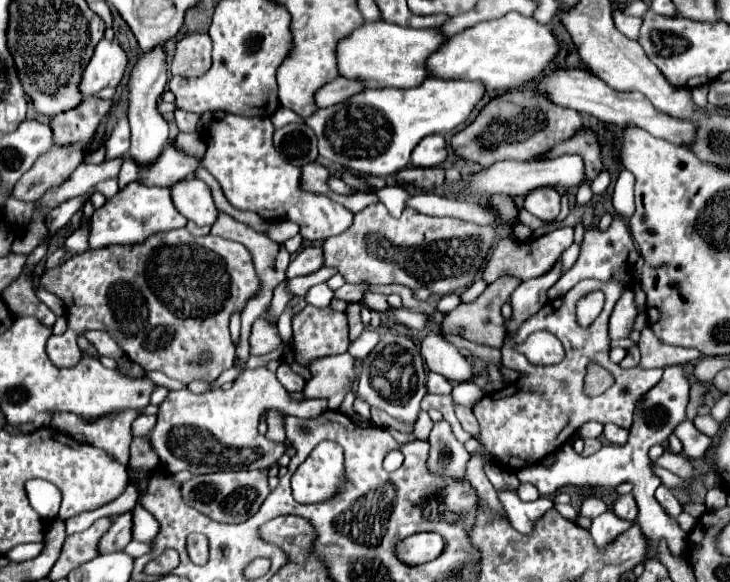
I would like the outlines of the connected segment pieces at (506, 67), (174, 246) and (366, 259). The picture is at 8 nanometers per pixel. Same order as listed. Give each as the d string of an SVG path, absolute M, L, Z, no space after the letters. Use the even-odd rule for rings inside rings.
M510 12L498 20L478 22L460 34L446 38L440 48L426 58L424 66L430 76L442 80L480 82L488 92L492 92L502 88L510 90L534 80L544 72L556 52L558 40L548 26L518 12Z
M186 228L152 234L144 242L130 248L106 246L98 250L86 250L68 258L62 266L42 274L40 284L48 292L60 296L66 304L68 330L62 336L52 336L46 348L48 358L56 366L74 366L80 360L82 352L76 344L76 338L84 330L106 330L132 362L148 370L160 370L168 378L180 380L184 384L192 380L214 382L224 370L232 368L234 342L228 332L230 314L234 310L242 310L246 300L254 296L260 286L260 282L256 284L252 258L246 246L212 234L196 238ZM202 350L208 350L214 356L214 364L196 368L192 358L196 358L196 354Z
M378 202L354 214L348 230L322 242L324 266L336 268L348 284L404 284L412 290L424 286L444 296L464 290L478 278L494 234L494 226L478 226L458 218L434 218L412 208L405 208L400 218L392 218L384 204Z

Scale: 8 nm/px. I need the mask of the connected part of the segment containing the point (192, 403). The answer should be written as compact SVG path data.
M268 366L246 370L232 388L192 394L188 390L172 390L158 406L158 420L148 440L158 454L162 468L168 472L188 470L192 476L210 472L232 472L252 466L252 470L266 470L284 454L286 444L274 444L258 434L258 422L266 409L279 409L287 415L315 418L328 410L326 399L295 401Z

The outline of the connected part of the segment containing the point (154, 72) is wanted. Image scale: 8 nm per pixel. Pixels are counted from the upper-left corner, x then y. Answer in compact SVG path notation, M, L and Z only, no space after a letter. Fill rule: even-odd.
M164 46L152 48L134 64L130 78L128 78L128 120L132 128L130 154L138 164L150 164L154 158L158 158L158 152L162 152L168 144L168 124L158 112L158 98L162 96L168 84L166 58L168 54Z

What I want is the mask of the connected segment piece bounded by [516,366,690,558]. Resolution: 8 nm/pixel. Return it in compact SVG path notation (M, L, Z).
M668 366L664 370L662 380L650 390L650 394L646 394L646 398L642 402L638 402L638 410L634 412L634 424L630 428L630 438L626 446L602 446L598 452L594 452L592 456L580 456L572 450L570 442L566 442L556 454L554 454L554 464L552 466L542 466L542 464L534 464L534 466L526 466L522 468L516 476L520 482L530 482L538 488L538 492L542 496L552 496L558 488L562 486L604 486L604 488L616 488L622 482L632 482L632 494L636 504L638 504L638 526L648 542L648 556L652 556L660 544L660 540L668 542L670 554L674 554L676 558L682 556L684 544L686 544L686 534L678 528L676 520L670 518L662 506L658 504L655 498L655 490L660 486L660 478L656 478L650 470L650 458L648 458L648 450L650 446L661 445L668 440L668 436L673 433L674 426L678 422L682 422L686 418L686 404L688 404L688 394L690 386L686 386L686 378L684 378L684 370L682 366Z

